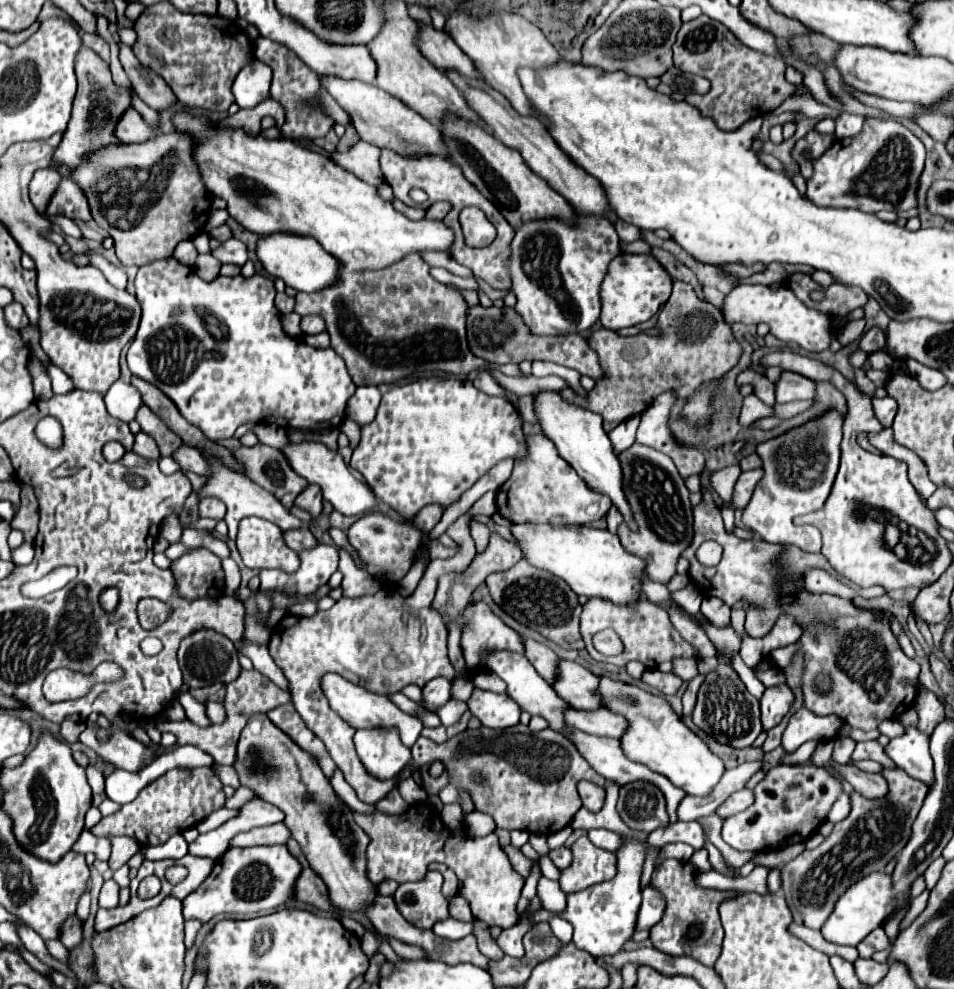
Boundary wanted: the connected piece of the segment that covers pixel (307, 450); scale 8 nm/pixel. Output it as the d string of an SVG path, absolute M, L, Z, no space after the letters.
M303 442L303 444L285 446L283 454L287 456L291 468L297 474L301 474L307 482L313 482L313 484L321 486L323 500L327 500L333 506L333 510L341 512L343 516L361 516L361 514L377 512L379 498L369 490L367 484L363 484L361 480L357 480L349 472L343 456L339 452L333 452L325 444L319 444L319 442Z

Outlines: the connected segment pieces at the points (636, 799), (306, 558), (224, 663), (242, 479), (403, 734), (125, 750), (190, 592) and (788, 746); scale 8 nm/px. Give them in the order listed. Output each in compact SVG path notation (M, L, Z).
M633 782L631 786L621 786L617 804L619 804L619 812L623 812L625 824L633 830L641 830L649 834L669 824L665 812L665 798L661 790L655 790L655 786L651 784Z
M319 544L315 550L305 550L299 556L301 566L295 574L283 574L281 570L261 570L261 590L285 590L291 594L309 596L337 570L339 554L333 546Z
M199 630L195 634L191 634L191 638L183 638L179 652L179 666L183 672L183 682L193 690L193 688L205 688L211 686L215 682L231 682L241 666L237 662L237 650L233 646L233 642L229 638L223 638L223 634L215 634L213 630Z
M207 458L207 460L213 464L213 476L207 480L207 486L199 492L199 498L203 498L203 496L215 496L215 498L219 498L219 500L225 502L225 506L227 506L225 522L229 526L229 540L235 540L235 536L237 536L237 524L239 524L241 518L247 518L247 516L257 516L257 518L269 520L269 522L277 524L281 530L299 530L303 526L303 522L297 516L293 516L273 494L269 494L267 490L263 490L261 486L257 486L253 480L249 480L247 476L229 472L227 468L221 466L221 462L217 458Z
M325 674L323 676L323 690L325 690L325 694L331 702L331 708L345 722L349 722L353 728L367 728L367 730L371 730L371 728L397 728L399 738L407 748L411 748L417 742L417 738L423 730L423 724L421 724L419 718L401 712L389 698L383 698L379 694L371 694L369 690L363 690L361 686L355 686L353 682L349 682L345 678L339 678L337 674Z
M87 728L87 730L81 732L79 742L85 744L87 748L95 750L99 756L103 756L105 760L109 760L117 768L131 770L131 772L137 772L139 768L145 768L145 766L153 764L153 760L157 760L157 754L153 750L147 750L145 746L139 746L139 742L135 738L131 738L123 730L117 732L117 734L113 734L109 738L109 742L101 744L95 738L95 730Z
M207 548L191 550L171 564L179 592L185 598L201 598L207 594L223 594L221 558Z
M799 708L783 732L781 746L787 752L795 752L807 740L833 740L841 728L837 716L817 716L807 708Z

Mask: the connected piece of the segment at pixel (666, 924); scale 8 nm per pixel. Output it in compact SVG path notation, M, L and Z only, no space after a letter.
M667 862L663 870L655 870L653 882L655 886L659 886L659 890L663 890L663 896L667 900L667 910L661 922L657 922L651 928L649 938L657 950L669 956L689 956L711 968L721 954L721 942L723 942L723 928L717 908L723 896L727 898L733 892L697 888L695 876L697 872L689 862Z

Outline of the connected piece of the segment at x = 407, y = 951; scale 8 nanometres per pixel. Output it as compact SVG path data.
M391 938L391 946L393 946L393 950L395 950L395 952L397 952L401 958L405 958L405 960L423 958L423 950L413 948L413 946L407 946L407 944L401 944L399 940L393 940L393 938Z

